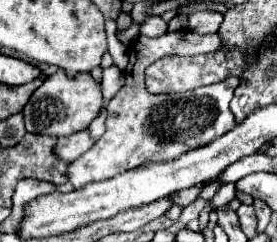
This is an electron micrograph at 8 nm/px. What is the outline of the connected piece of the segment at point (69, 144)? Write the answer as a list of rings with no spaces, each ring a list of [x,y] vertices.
[[[83,129],[83,131],[73,133],[71,137],[61,137],[61,139],[57,139],[55,151],[57,151],[57,157],[59,157],[59,159],[75,161],[75,159],[81,157],[85,151],[89,151],[89,149],[93,147],[93,143],[95,143],[95,139],[91,139],[89,129]]]

